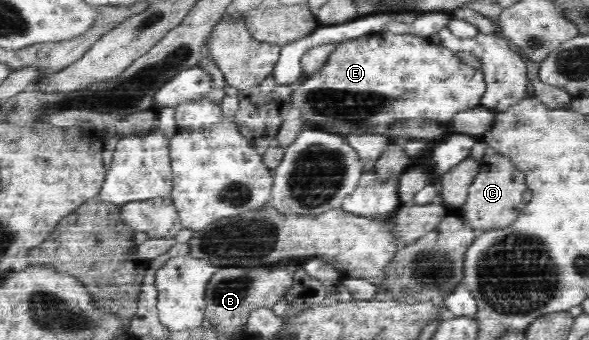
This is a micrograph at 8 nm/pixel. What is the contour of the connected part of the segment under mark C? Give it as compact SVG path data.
M487 147L482 161L479 162L479 172L476 179L467 192L467 199L463 207L455 211L473 231L475 238L488 231L498 231L506 229L518 218L520 212L525 207L523 194L527 191L525 178L522 172L514 168L512 162L504 158L496 150Z

